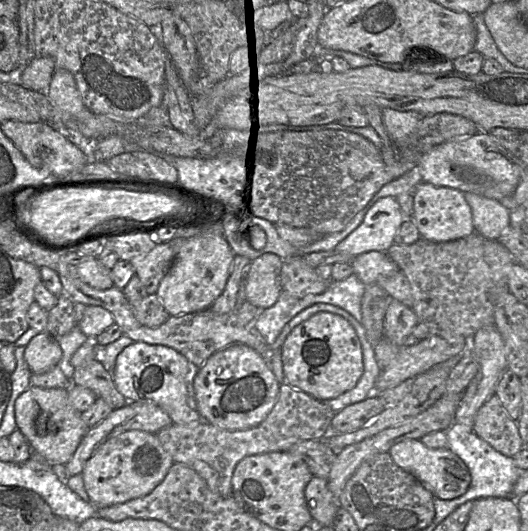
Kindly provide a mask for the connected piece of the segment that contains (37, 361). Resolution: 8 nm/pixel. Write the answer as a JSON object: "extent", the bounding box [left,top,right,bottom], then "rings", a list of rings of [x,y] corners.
{"extent":[24,331,61,373],"rings":[[[45,331],[34,336],[25,347],[24,359],[31,373],[46,373],[57,366],[61,358],[57,339]]]}

